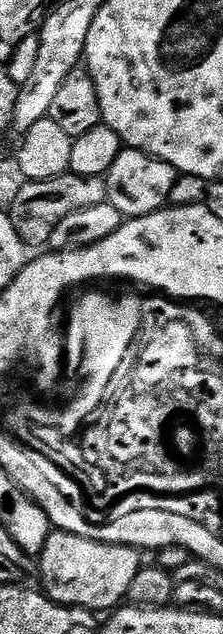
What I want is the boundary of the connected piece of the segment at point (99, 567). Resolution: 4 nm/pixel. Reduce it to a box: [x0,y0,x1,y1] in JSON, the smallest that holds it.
[37,529,141,611]

